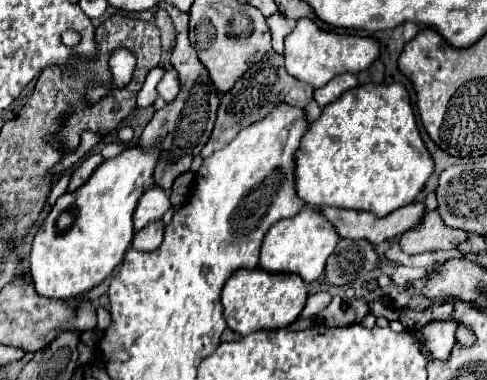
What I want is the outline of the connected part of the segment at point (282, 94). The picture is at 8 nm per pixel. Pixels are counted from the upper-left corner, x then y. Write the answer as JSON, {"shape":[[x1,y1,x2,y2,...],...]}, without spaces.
{"shape":[[275,52,265,54,263,60,257,62,255,66,251,66,251,70,247,70,247,74,235,84,235,88,221,98,215,130,213,130,209,142,205,144,205,148,201,150,201,156,207,158,211,152,229,144,239,134,239,130,243,130,245,126,265,118,277,104,289,104,289,106,305,108,311,98,313,98,313,88,303,88,303,82,291,78,285,72,281,54,275,54]]}

